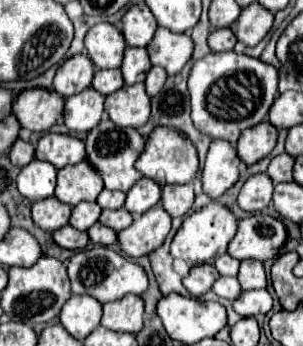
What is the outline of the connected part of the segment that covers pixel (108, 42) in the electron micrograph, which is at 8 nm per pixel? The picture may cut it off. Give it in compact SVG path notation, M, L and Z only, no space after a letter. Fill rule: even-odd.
M110 22L96 24L88 30L84 38L88 56L96 64L96 68L120 68L126 40L124 34Z

